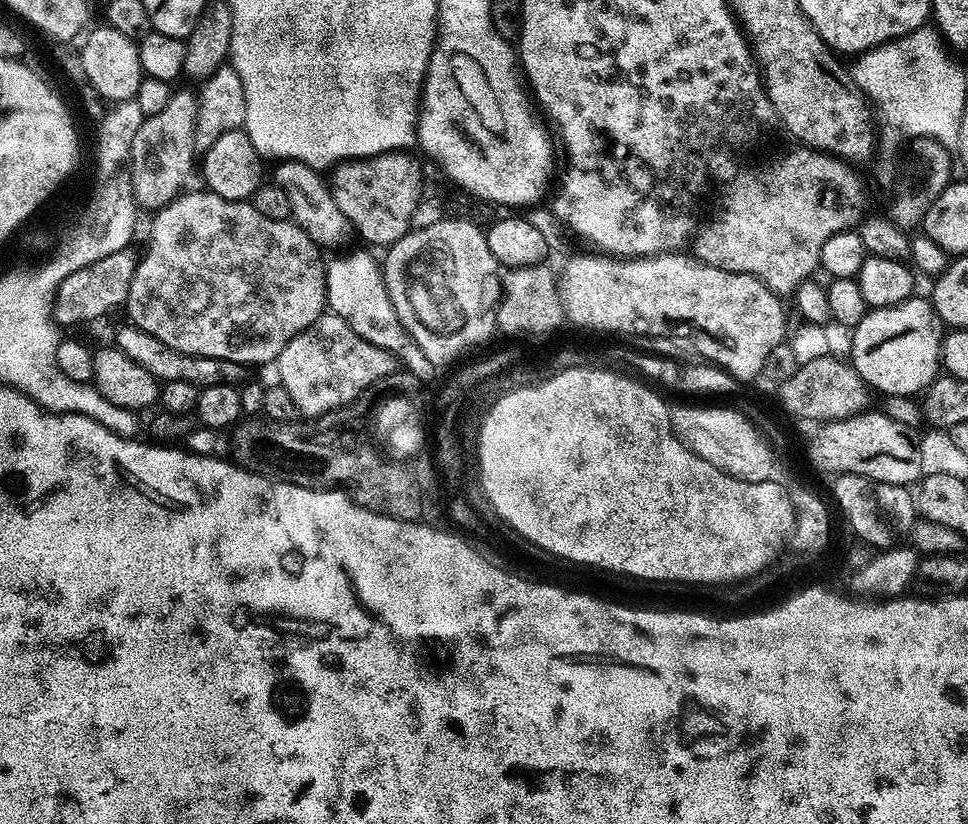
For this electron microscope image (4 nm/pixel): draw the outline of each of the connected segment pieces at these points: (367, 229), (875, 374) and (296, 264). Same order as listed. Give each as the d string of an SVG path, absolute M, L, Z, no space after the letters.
M397 150L371 158L352 158L331 169L330 187L334 202L338 202L355 233L358 236L360 234L368 244L381 244L381 246L393 244L412 228L411 218L415 207L422 199L422 192L420 192L420 164L416 160L411 160L408 154L407 151Z
M913 294L896 304L884 308L874 308L865 312L864 317L851 329L852 356L850 363L856 373L863 377L866 384L888 396L915 397L923 393L928 385L936 379L941 367L940 345L942 343L942 321L932 309L931 299L924 300L919 294Z
M201 190L201 192L185 191L171 200L165 208L159 209L152 220L152 237L148 240L148 249L136 261L133 282L126 303L127 319L142 329L146 334L154 334L158 342L166 342L174 350L182 354L194 354L206 358L222 358L230 362L238 362L245 366L251 364L268 364L280 359L282 350L293 338L304 332L319 316L325 315L328 295L326 294L325 257L320 245L315 244L306 234L306 230L299 228L291 219L275 220L266 218L266 214L258 214L258 210L247 200L227 200L218 194Z

